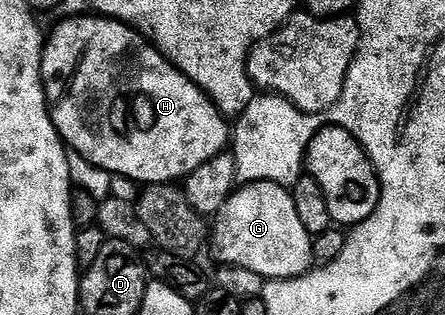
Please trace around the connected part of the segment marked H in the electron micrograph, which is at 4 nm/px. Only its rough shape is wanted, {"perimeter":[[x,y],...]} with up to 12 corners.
{"perimeter":[[71,18],[42,80],[68,150],[138,184],[229,122],[139,31]]}

